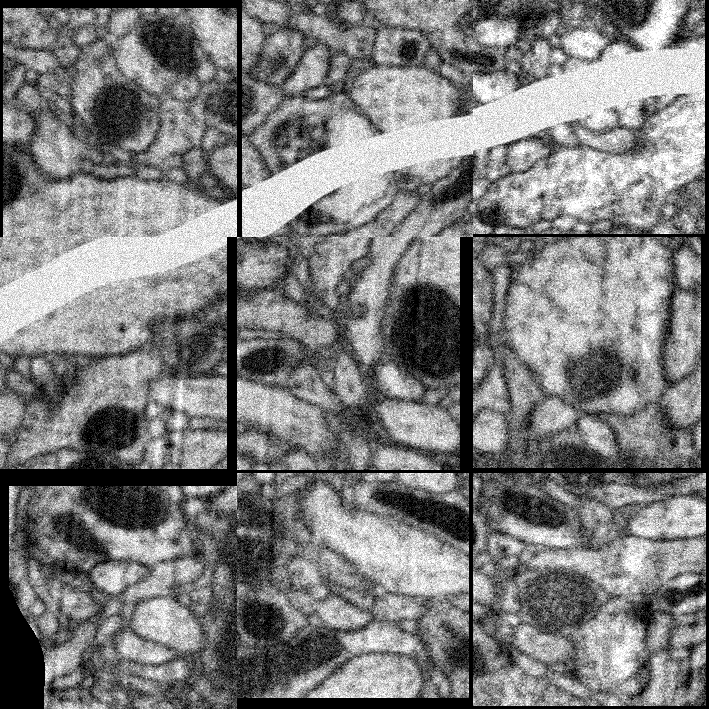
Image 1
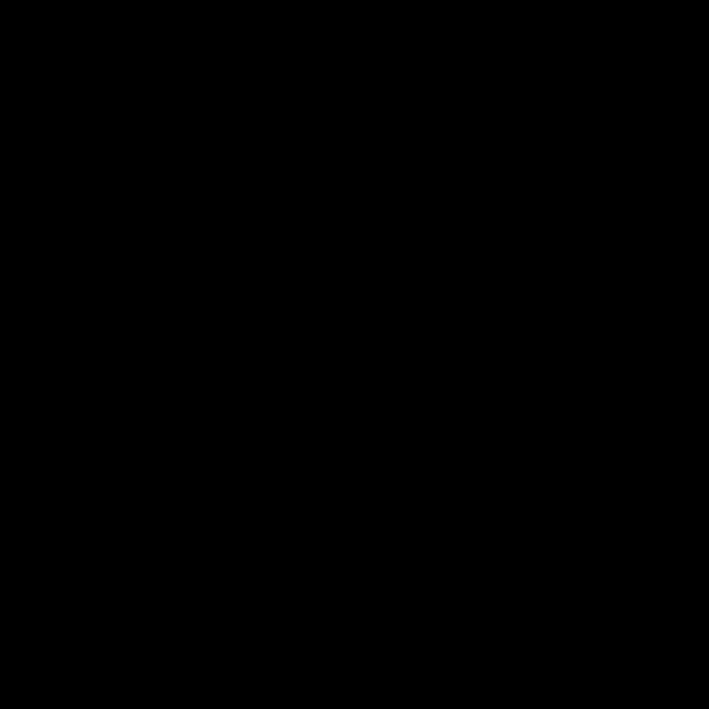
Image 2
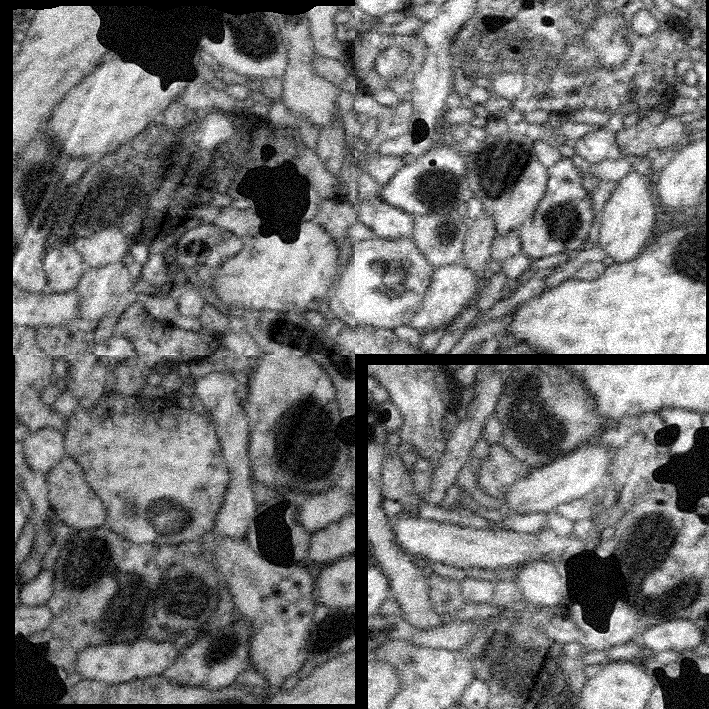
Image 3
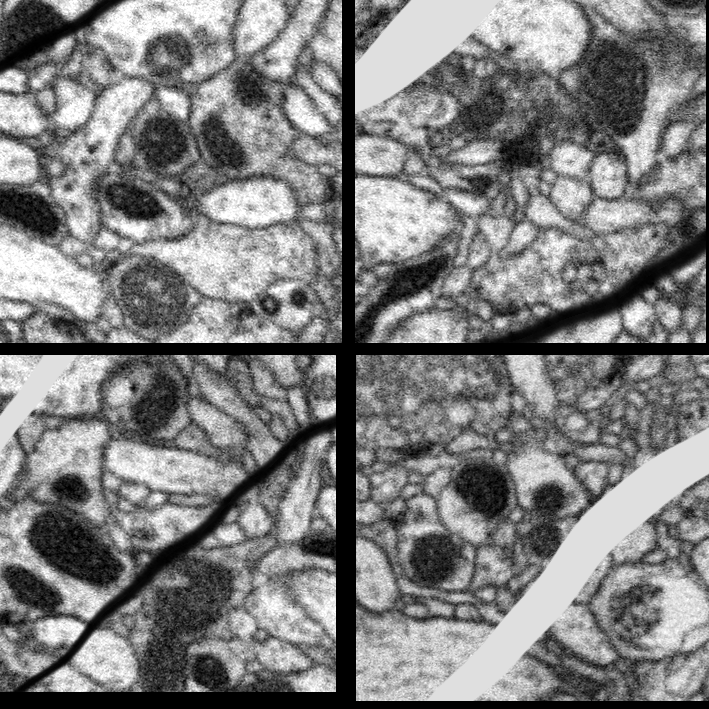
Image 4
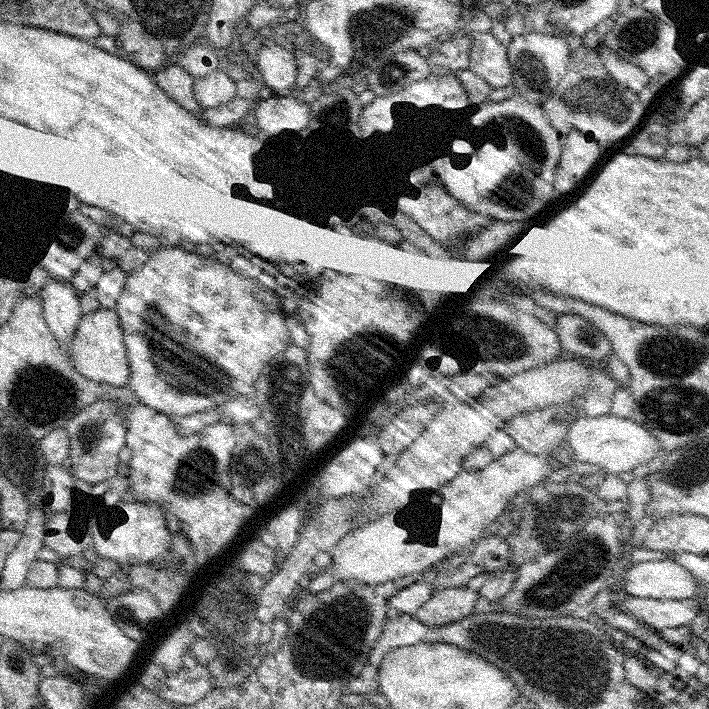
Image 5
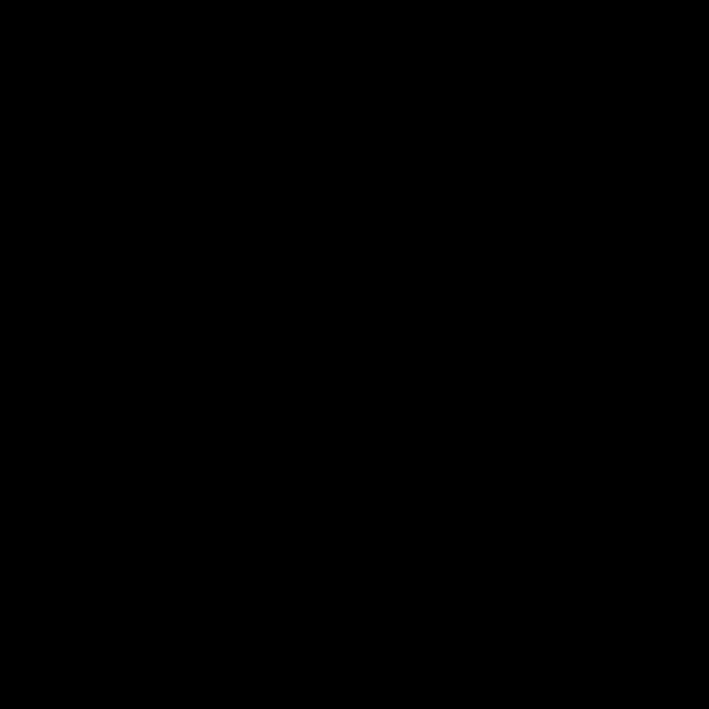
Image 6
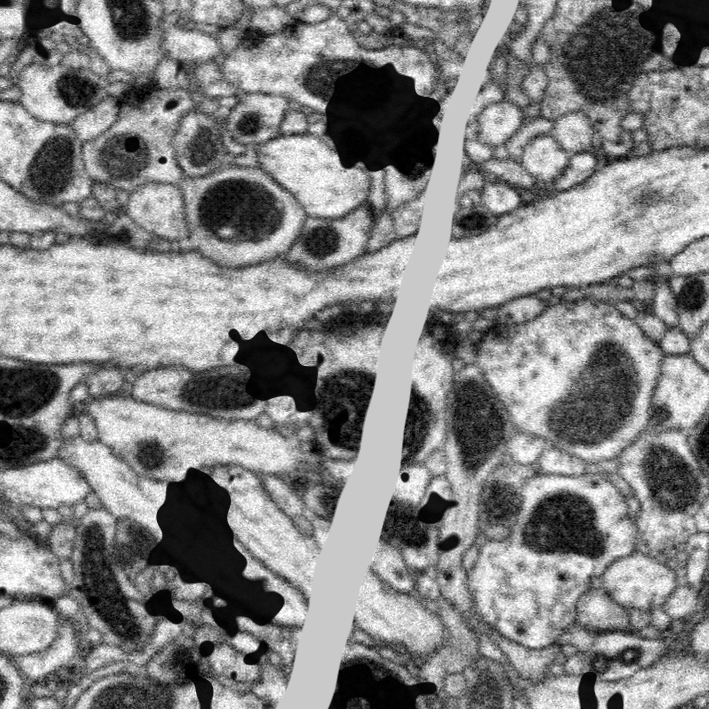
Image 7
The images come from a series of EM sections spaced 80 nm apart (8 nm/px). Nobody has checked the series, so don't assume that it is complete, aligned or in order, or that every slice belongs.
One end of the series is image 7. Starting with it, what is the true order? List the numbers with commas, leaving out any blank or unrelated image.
7, 5, 1, 4, 3

